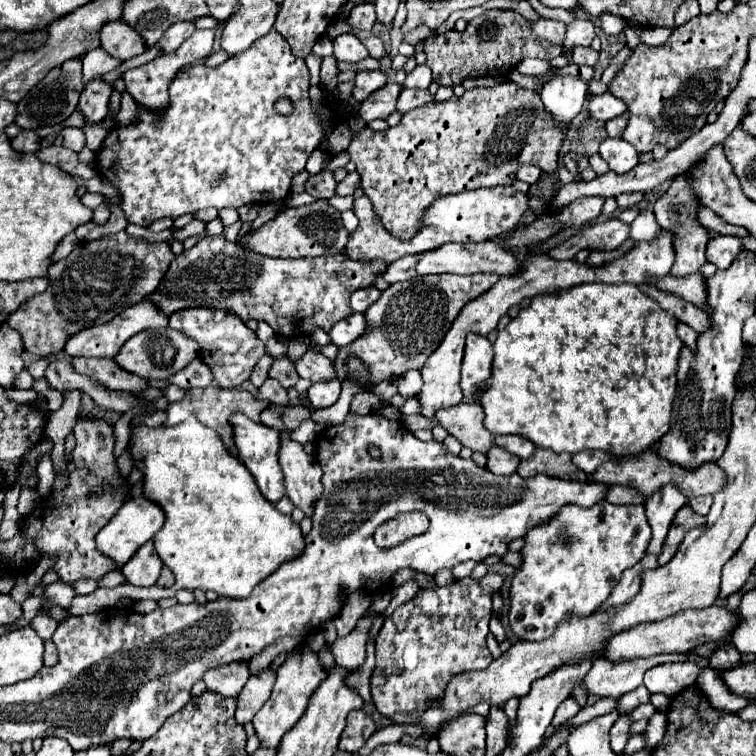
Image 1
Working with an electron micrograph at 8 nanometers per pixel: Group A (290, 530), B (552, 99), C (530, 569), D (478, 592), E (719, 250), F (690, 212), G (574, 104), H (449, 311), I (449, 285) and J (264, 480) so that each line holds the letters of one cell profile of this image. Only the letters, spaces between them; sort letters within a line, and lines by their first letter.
A
B G
C
D
E
F
H I
J

